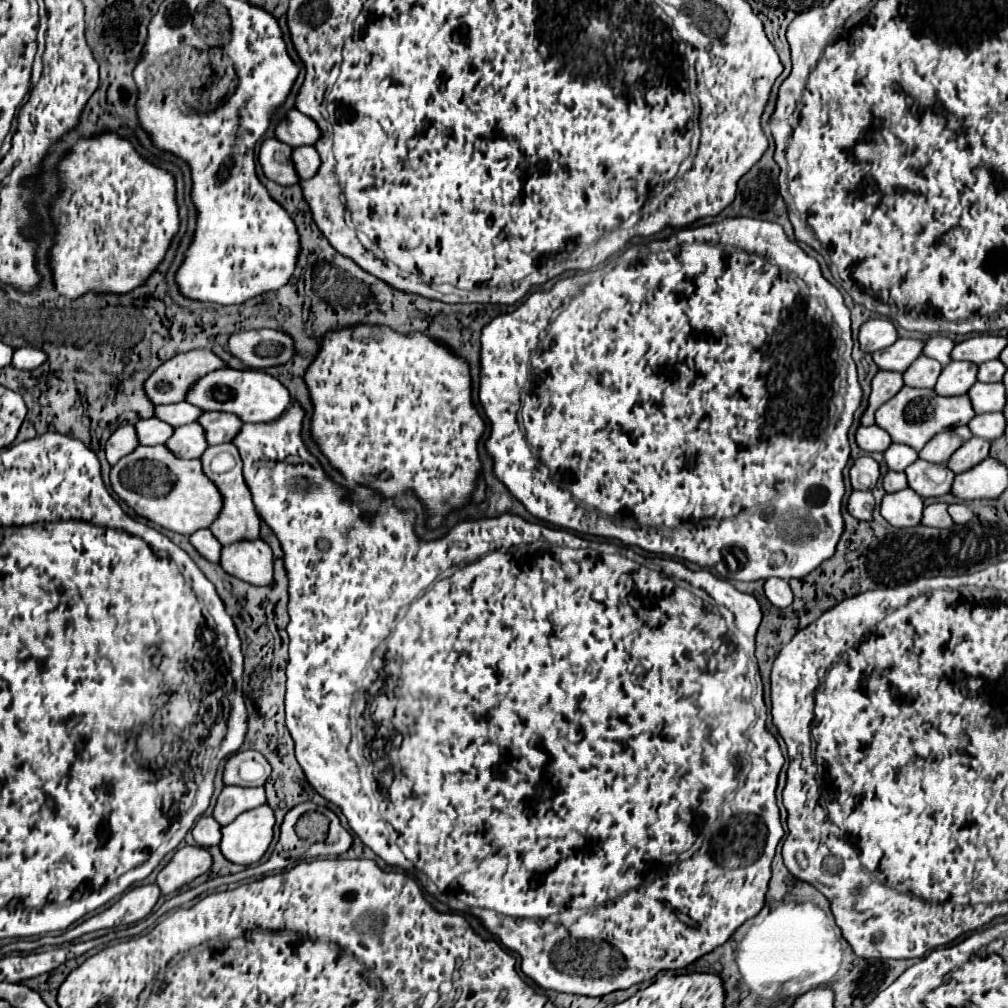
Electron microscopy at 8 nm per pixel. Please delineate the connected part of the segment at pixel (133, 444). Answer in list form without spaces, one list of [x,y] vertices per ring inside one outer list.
[[[131,424],[127,426],[121,426],[119,430],[115,430],[107,444],[105,444],[105,456],[107,456],[107,462],[113,466],[117,464],[117,460],[121,460],[123,456],[129,454],[129,450],[135,450],[139,446],[137,442],[137,434],[135,434],[135,428]]]

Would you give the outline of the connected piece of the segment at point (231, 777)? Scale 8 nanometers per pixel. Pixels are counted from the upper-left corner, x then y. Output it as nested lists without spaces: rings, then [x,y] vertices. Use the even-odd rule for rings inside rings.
[[[255,750],[233,754],[223,772],[227,786],[263,786],[271,774],[269,762]]]

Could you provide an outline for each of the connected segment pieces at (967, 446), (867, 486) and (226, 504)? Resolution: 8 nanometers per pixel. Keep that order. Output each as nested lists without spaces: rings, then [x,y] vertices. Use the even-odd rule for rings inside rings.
[[[971,438],[967,440],[961,448],[957,448],[951,458],[947,460],[947,468],[953,470],[955,474],[961,474],[969,468],[973,468],[975,464],[979,464],[981,460],[985,460],[985,456],[989,454],[989,442],[983,438]]]
[[[861,456],[849,470],[853,490],[871,490],[879,478],[879,464],[871,456]]]
[[[233,444],[209,446],[209,448],[201,454],[199,460],[201,460],[201,464],[203,464],[205,476],[217,486],[217,490],[219,490],[219,494],[221,494],[221,498],[223,498],[223,508],[221,508],[219,516],[215,518],[215,522],[209,526],[209,530],[213,532],[213,536],[215,536],[223,546],[233,544],[233,542],[239,542],[239,540],[257,540],[257,538],[259,538],[259,516],[257,516],[257,510],[255,510],[255,506],[253,506],[249,488],[247,488],[245,482],[243,482],[241,458],[239,458],[239,454],[237,454],[237,448],[235,448]],[[223,450],[229,452],[229,454],[233,454],[233,458],[235,458],[237,464],[235,464],[233,470],[225,472],[225,474],[213,474],[213,472],[209,470],[209,462],[211,462],[211,458],[213,458],[215,454],[219,454],[219,452],[223,452]]]

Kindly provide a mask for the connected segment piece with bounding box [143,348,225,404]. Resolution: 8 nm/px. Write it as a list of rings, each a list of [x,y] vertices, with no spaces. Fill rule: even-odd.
[[[209,348],[189,350],[163,362],[143,382],[143,390],[153,404],[181,402],[185,398],[185,390],[189,390],[197,378],[203,378],[205,374],[219,368],[225,368],[225,364]]]

